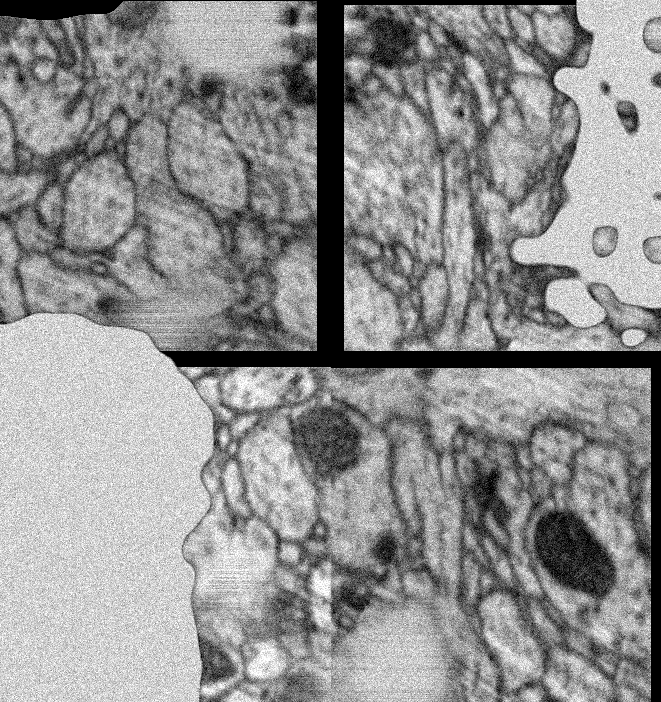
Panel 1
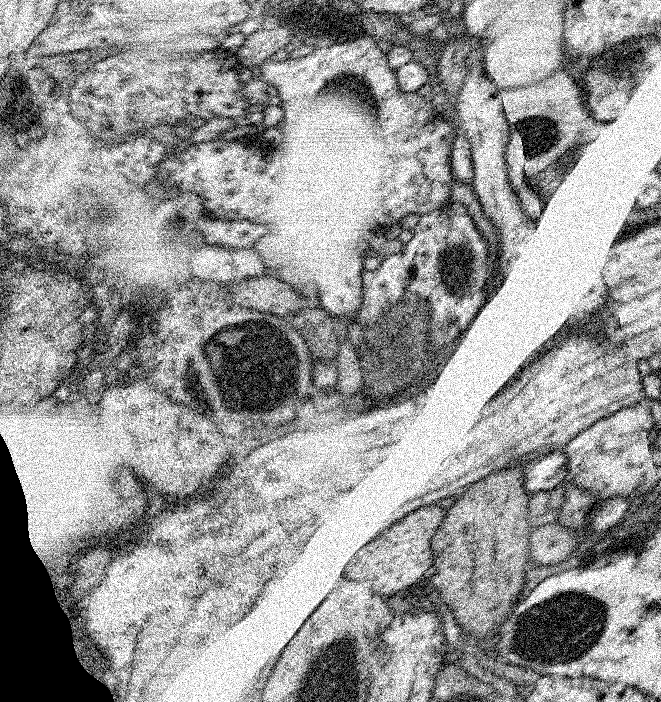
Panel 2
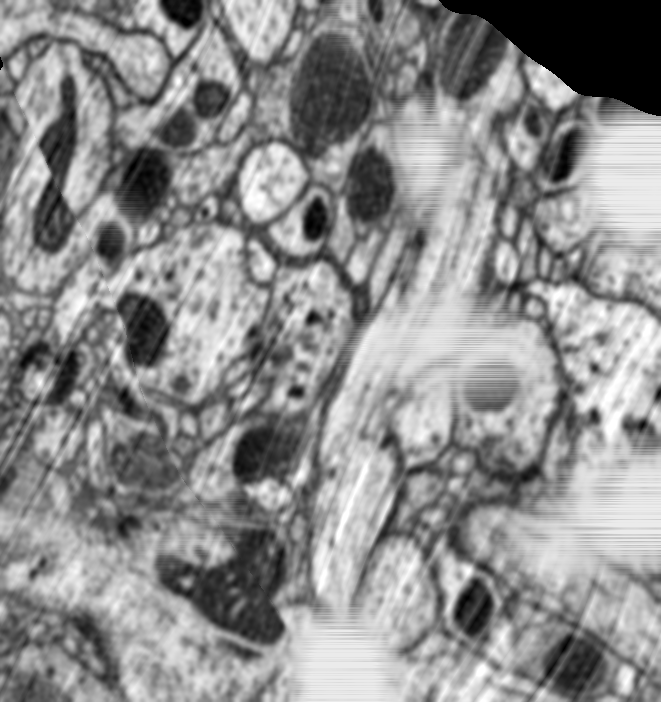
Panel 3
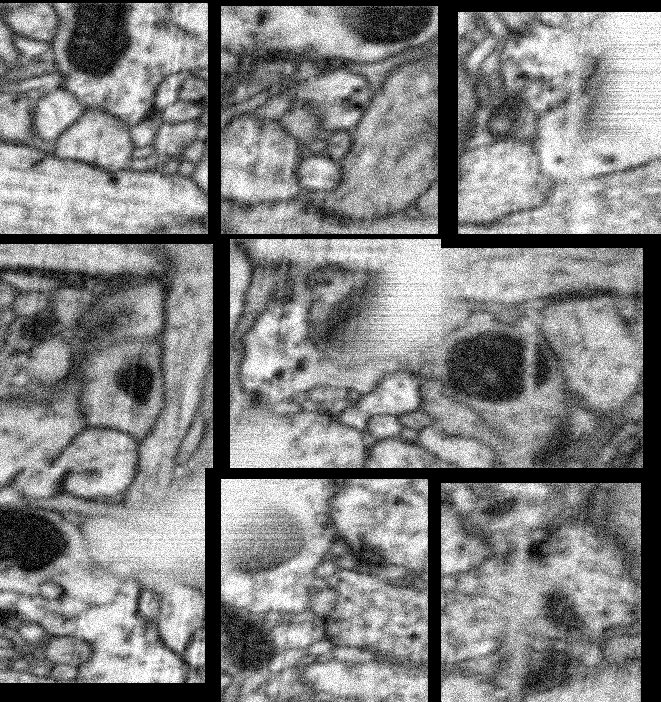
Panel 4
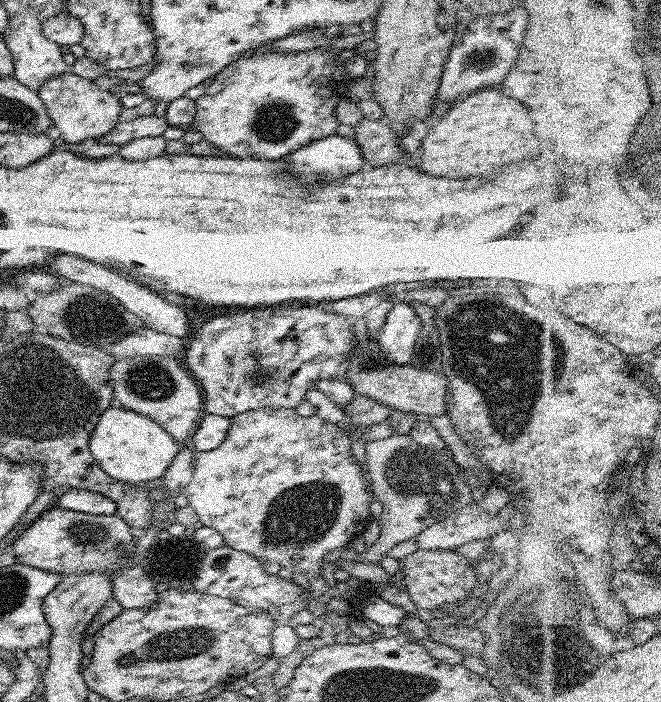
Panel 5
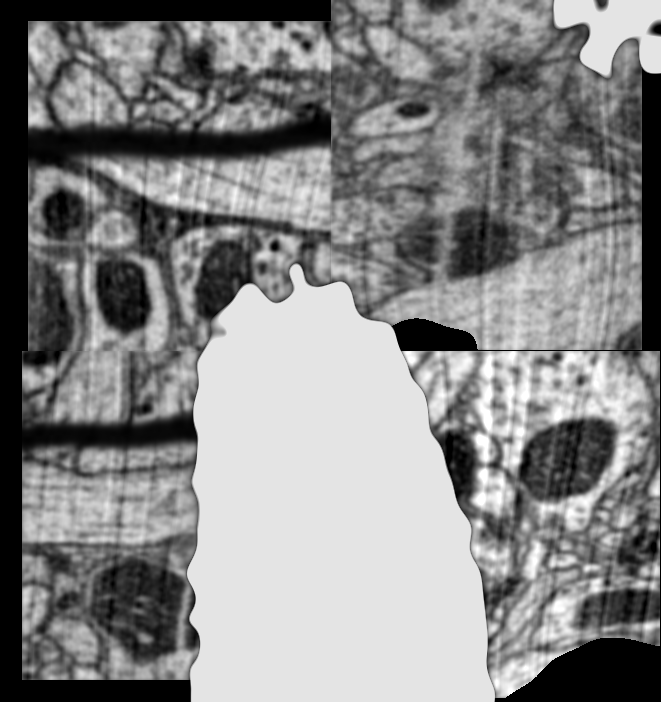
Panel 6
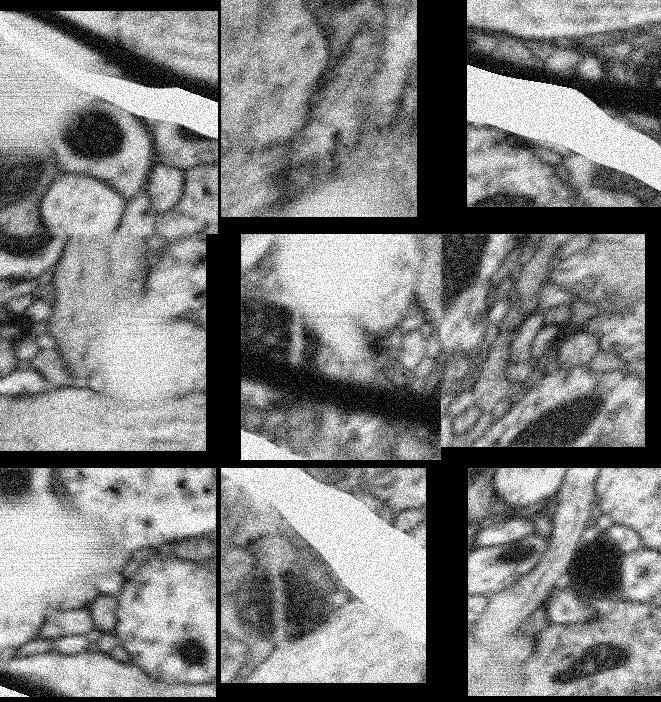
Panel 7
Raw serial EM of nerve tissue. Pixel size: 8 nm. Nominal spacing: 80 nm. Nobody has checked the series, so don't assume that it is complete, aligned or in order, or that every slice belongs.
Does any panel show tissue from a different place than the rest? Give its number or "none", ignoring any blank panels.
1

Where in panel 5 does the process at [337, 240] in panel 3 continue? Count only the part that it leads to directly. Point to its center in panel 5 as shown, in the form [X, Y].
[144, 342]

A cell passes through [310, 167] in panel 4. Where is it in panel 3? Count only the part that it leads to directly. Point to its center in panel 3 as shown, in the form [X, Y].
[421, 419]

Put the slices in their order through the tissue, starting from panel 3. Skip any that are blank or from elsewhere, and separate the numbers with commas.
3, 5, 7, 6, 2, 4

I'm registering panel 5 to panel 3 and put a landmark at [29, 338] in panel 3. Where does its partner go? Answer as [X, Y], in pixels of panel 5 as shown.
[329, 628]

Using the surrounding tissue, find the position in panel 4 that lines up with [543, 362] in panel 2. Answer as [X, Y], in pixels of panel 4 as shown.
[283, 273]

